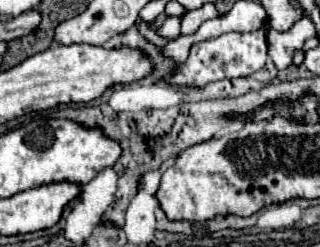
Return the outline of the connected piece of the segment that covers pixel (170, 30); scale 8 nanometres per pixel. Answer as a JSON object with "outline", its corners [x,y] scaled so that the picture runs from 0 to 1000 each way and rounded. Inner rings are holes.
{"outline":[[[519,73],[519,89],[488,121],[488,138],[519,154],[519,162],[550,162],[563,146],[563,89],[569,89],[569,73],[544,73],[544,81],[550,81],[544,97],[525,97],[525,73]]]}

